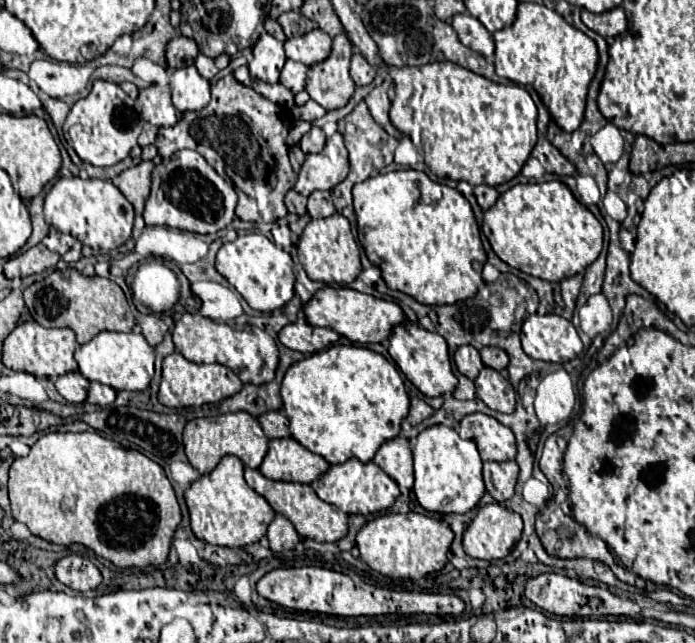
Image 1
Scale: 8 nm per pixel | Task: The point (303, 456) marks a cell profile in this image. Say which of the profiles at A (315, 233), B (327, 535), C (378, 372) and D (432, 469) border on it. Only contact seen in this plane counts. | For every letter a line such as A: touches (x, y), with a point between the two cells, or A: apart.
A: apart
B: touches (282, 480)
C: touches (310, 450)
D: apart

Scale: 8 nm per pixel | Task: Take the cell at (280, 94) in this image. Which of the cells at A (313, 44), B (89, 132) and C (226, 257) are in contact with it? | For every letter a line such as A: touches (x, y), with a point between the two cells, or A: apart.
A: apart
B: apart
C: apart

